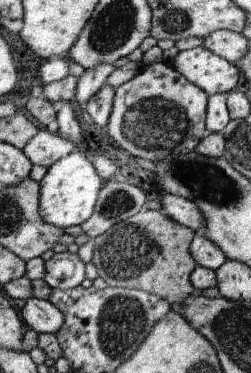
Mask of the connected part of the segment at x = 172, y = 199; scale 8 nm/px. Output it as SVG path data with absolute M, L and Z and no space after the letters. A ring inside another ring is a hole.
M166 193L164 196L157 196L161 202L160 212L178 224L191 228L199 233L204 230L203 216L199 208L185 198Z

